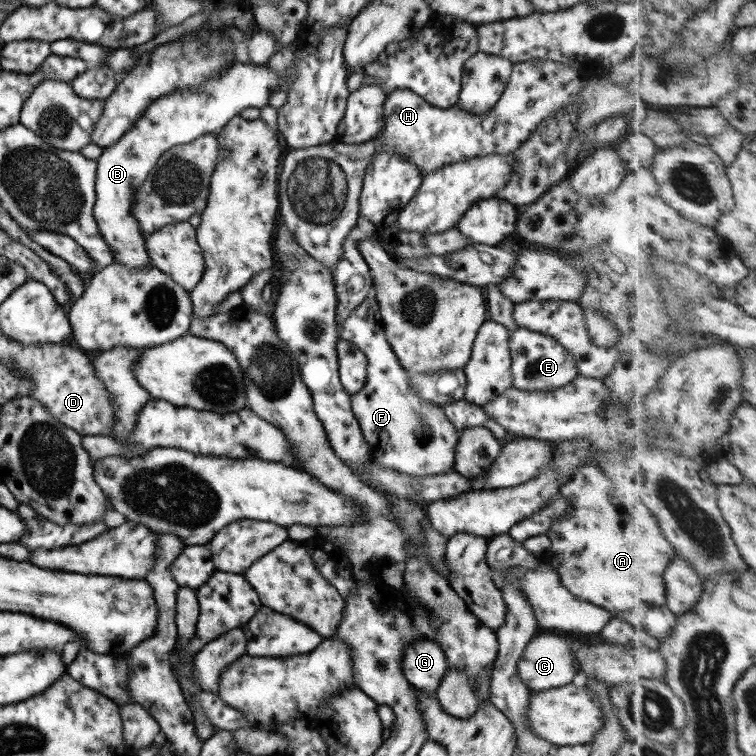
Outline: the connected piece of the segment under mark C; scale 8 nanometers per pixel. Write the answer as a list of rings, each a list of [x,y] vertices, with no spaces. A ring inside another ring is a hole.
[[[540,632],[530,639],[516,666],[522,683],[531,691],[545,691],[566,686],[573,682],[573,678],[578,673],[572,641],[560,636],[548,636],[548,634],[540,636]]]

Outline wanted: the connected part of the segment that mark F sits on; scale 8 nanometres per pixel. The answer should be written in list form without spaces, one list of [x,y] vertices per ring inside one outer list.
[[[373,295],[366,297],[356,307],[339,330],[339,338],[357,347],[367,359],[367,380],[358,394],[351,396],[351,410],[359,422],[362,434],[370,446],[371,459],[383,468],[390,468],[402,475],[411,477],[434,476],[452,472],[455,463],[459,430],[444,415],[441,407],[435,407],[430,401],[423,400],[410,387],[410,373],[398,361],[392,346],[385,336],[384,323],[379,304]]]

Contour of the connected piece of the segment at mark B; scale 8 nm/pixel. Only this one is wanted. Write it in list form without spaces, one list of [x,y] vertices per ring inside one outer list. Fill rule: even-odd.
[[[234,62],[230,67],[222,69],[222,73],[214,73],[196,89],[184,87],[154,100],[129,132],[112,146],[103,149],[97,158],[97,201],[93,206],[93,215],[102,237],[114,253],[115,261],[130,268],[151,264],[146,252],[145,233],[134,218],[133,206],[134,193],[148,177],[158,159],[172,147],[188,144],[200,136],[220,131],[244,108],[262,109],[268,106],[270,94],[282,90],[282,79],[267,64]]]

